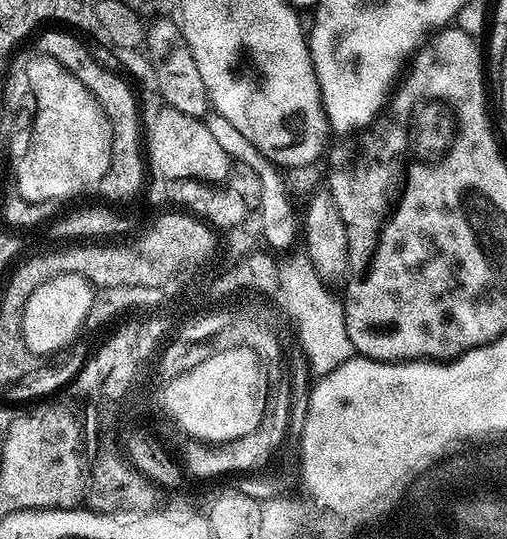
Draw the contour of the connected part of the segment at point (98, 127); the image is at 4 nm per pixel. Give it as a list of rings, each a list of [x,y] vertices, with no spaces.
[[[34,55],[27,63],[24,74],[33,82],[38,93],[38,134],[30,157],[22,161],[22,187],[20,192],[31,203],[52,203],[59,195],[76,193],[88,179],[101,176],[104,168],[104,119],[107,114],[100,103],[56,59]]]

